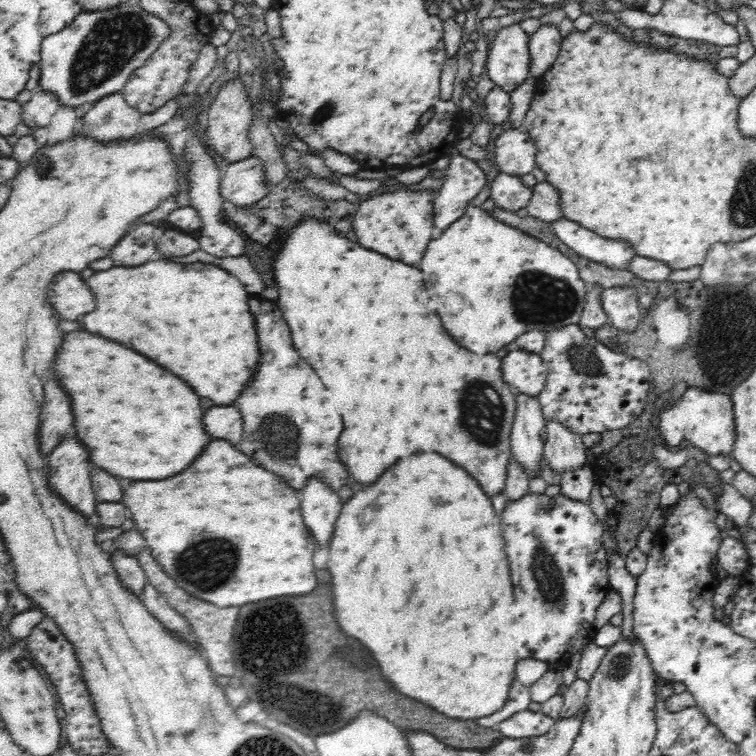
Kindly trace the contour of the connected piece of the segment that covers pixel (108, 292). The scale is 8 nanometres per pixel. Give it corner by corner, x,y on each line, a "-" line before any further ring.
152,260
144,266
113,266
96,271
88,278
96,292
96,310
84,316
86,330
104,338
116,340
152,356
156,362
180,372
202,396
214,398
216,404
230,404
244,388
244,380
252,376
258,360
258,344
254,320
248,312
248,292
244,284
228,270
214,262
176,262
176,260

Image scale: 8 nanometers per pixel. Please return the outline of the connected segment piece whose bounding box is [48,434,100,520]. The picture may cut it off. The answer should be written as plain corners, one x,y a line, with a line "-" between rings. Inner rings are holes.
76,434
64,438
60,444
54,446
52,456
48,458
48,462
52,465
52,485
56,487
56,491
62,497
66,497
76,509
84,511
92,520
98,518
95,510
100,502
96,500
96,494
94,494
92,468
90,468
90,466
94,466
94,462
92,462
92,454
86,448
86,444
82,442
82,438
76,436

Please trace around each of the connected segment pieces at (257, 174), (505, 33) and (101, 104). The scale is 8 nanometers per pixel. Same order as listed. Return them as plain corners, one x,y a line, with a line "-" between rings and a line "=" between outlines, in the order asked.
258,155
223,165
222,195
240,205
260,202
274,185
266,170
266,159
=
520,23
506,26
506,28
502,28
498,32
498,36
492,42
492,48
488,52
486,63
489,77
496,85
508,89
508,91
513,91
521,84
524,84
528,78
533,77
534,55
530,51
530,38
530,33
522,28
=
123,91
100,97
81,121
83,132
109,141
118,137
132,137
138,132
141,112
126,100

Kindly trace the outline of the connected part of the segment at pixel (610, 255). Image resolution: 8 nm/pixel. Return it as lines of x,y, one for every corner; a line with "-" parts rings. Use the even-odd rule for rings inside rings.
568,218
552,225
560,239
574,251
610,268
629,270
632,262
640,256
634,241
628,237
602,236

